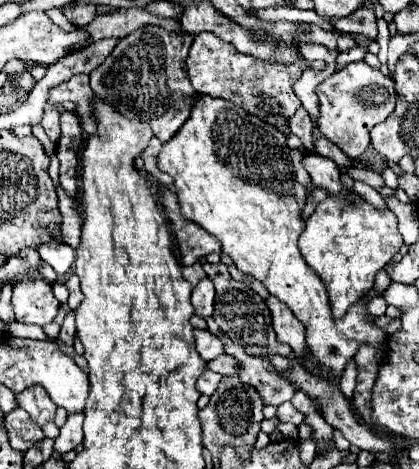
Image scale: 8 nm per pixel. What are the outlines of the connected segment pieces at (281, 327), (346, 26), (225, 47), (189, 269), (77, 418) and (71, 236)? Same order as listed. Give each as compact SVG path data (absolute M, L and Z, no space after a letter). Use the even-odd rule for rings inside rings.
M268 296L268 298L266 298L266 304L268 304L268 308L270 308L272 328L274 328L274 332L278 334L278 340L290 344L290 348L294 350L294 354L296 354L298 358L302 358L304 352L306 352L304 326L300 326L300 322L298 322L296 316L292 314L292 310L290 310L284 302L276 300L274 296Z
M358 8L350 16L340 18L340 20L334 20L334 26L338 30L342 30L342 32L348 32L348 34L368 36L368 40L376 40L376 36L378 36L376 14L370 8Z
M208 32L194 36L186 66L188 66L188 78L196 92L230 100L242 106L248 114L254 114L268 124L274 124L286 136L290 134L290 128L286 126L288 116L284 114L294 114L296 108L302 104L298 96L294 94L292 84L306 70L326 69L326 64L322 60L302 60L293 64L276 64L274 60L260 60L250 54L238 52L232 44L222 42L218 36L208 34Z
M196 262L196 264L192 264L192 266L184 266L184 268L182 268L182 274L184 274L184 278L186 278L192 286L196 286L202 278L206 278L206 272L202 270L202 264L200 264L200 262Z
M74 412L72 416L68 416L68 422L60 428L60 436L56 438L54 448L56 450L74 450L74 446L78 446L84 438L82 422L84 422L82 412Z
M58 186L58 202L60 202L60 214L62 214L62 230L60 230L60 236L62 236L62 240L68 246L76 248L78 242L80 242L80 226L82 226L80 212L74 212L74 202L64 192L62 186Z

